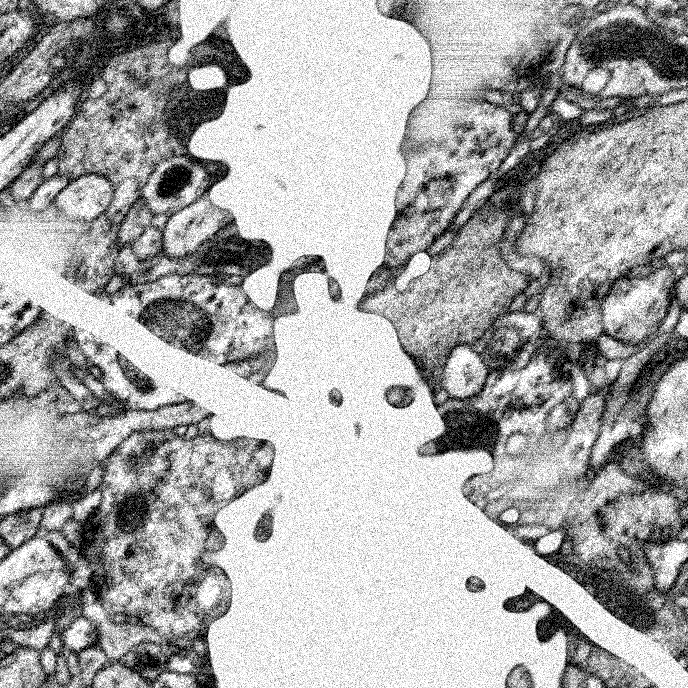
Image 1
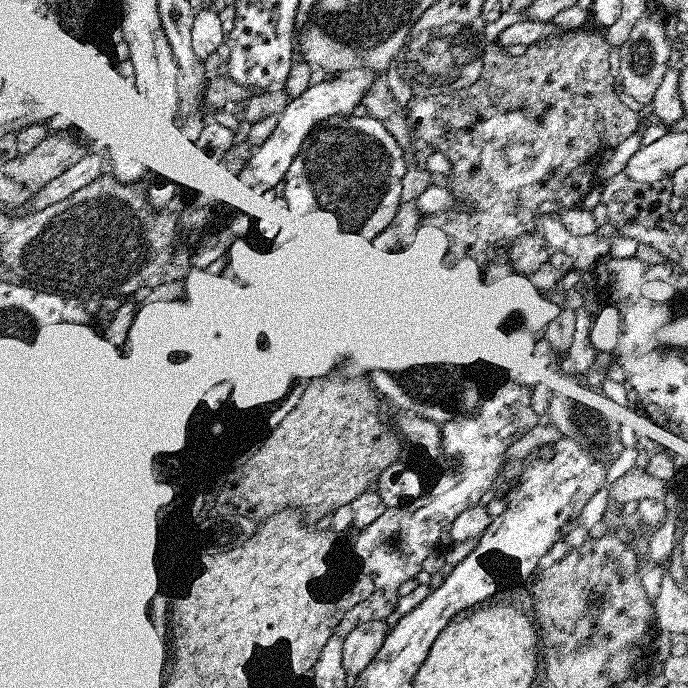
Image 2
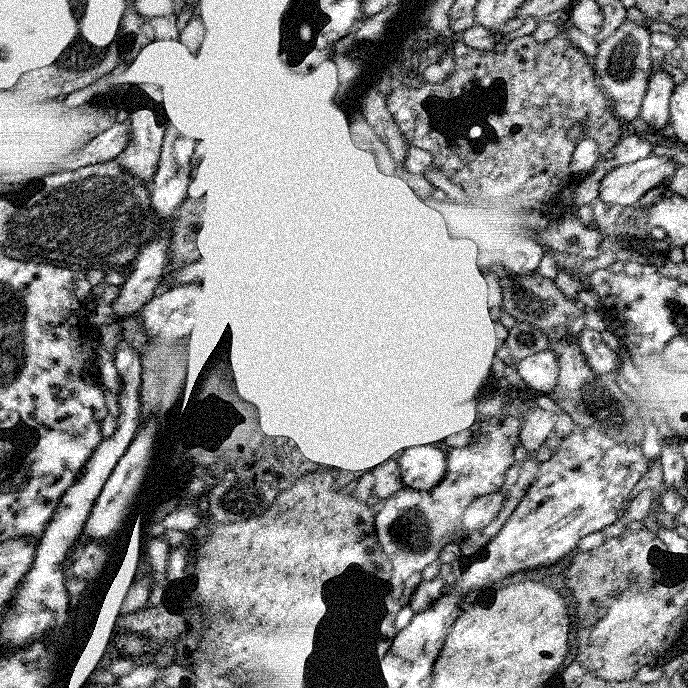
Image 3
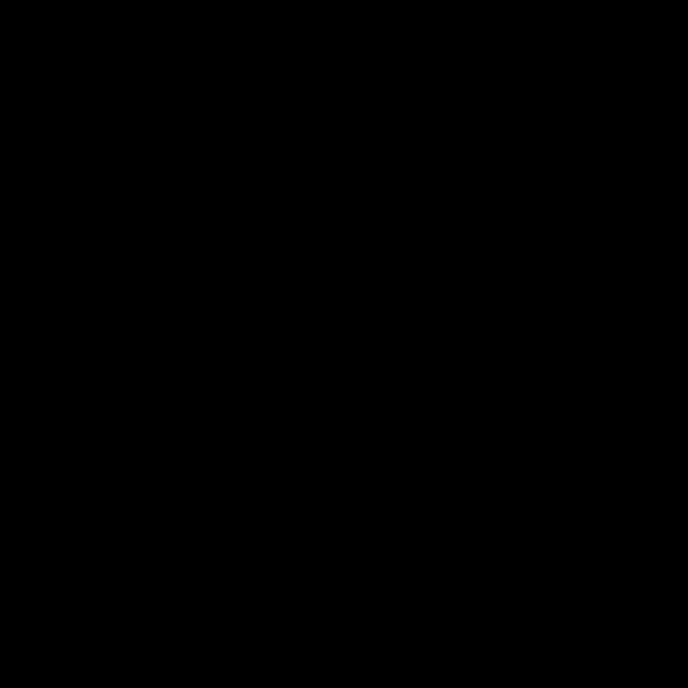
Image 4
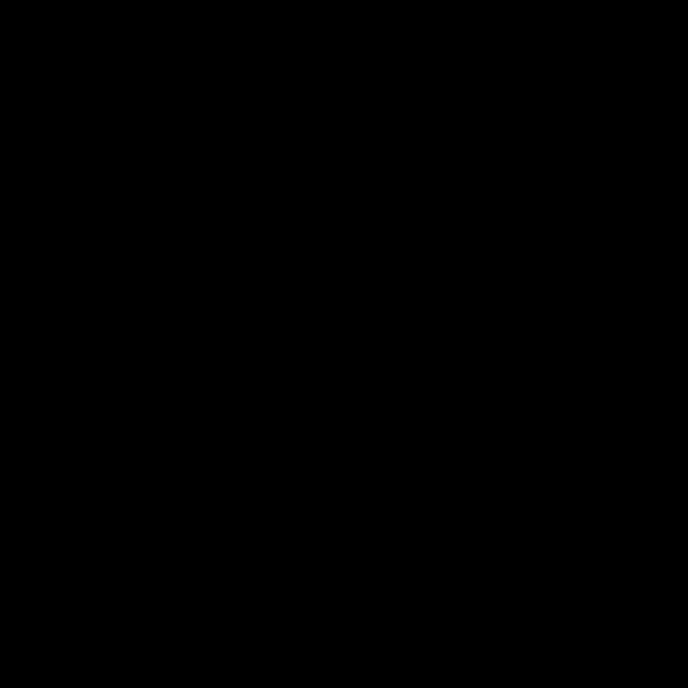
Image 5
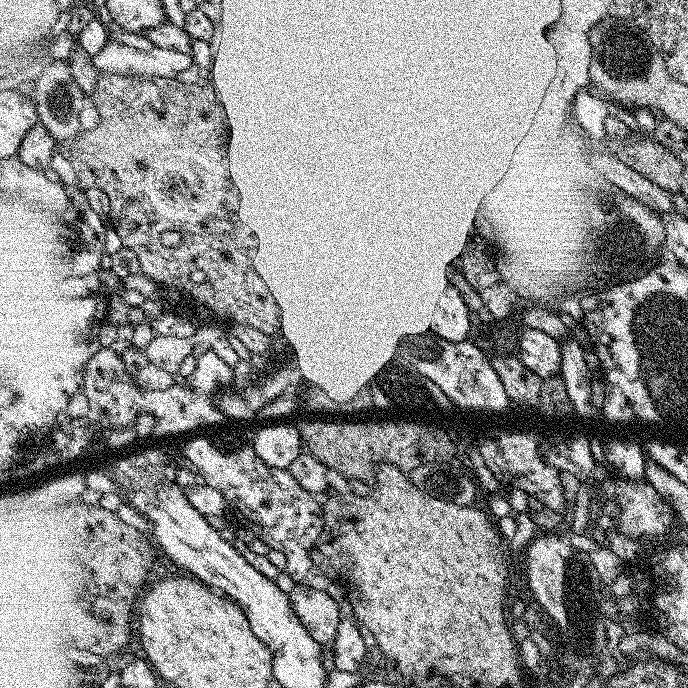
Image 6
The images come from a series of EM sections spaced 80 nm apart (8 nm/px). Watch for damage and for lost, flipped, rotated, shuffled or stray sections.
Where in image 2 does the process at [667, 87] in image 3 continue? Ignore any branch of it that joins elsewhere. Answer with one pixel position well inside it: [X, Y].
[668, 105]

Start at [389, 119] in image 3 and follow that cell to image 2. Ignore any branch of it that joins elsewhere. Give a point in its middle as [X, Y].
[381, 104]

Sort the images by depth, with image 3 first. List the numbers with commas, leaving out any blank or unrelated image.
3, 2, 6, 1

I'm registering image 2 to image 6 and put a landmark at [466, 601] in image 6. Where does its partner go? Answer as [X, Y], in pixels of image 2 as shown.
[207, 646]

